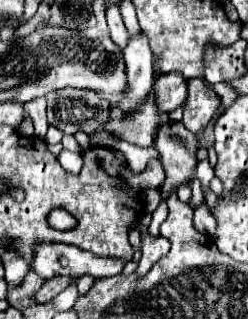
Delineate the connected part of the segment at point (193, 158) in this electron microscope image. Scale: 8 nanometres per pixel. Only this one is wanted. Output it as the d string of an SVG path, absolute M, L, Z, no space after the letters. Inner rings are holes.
M171 121L169 125L167 123L161 123L157 127L157 133L155 133L155 149L159 153L159 161L161 165L165 167L167 171L167 185L161 187L161 203L159 207L153 211L153 221L149 225L149 233L151 235L157 235L159 233L159 225L165 221L167 217L167 199L171 193L175 193L183 183L191 183L193 177L195 177L195 169L197 169L197 149L199 149L199 141L197 137L181 123L181 121Z

